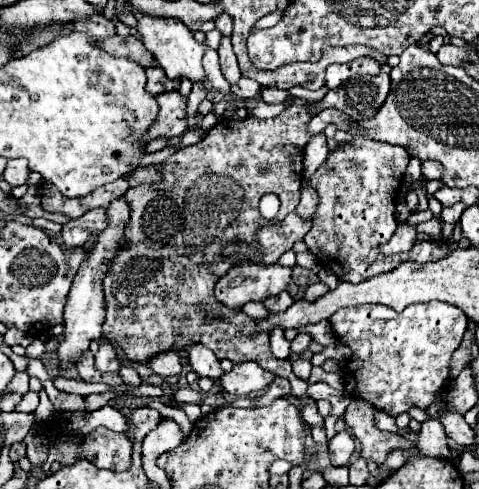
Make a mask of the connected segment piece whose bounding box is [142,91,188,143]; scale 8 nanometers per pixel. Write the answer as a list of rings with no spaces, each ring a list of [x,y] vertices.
[[[170,91],[170,93],[162,93],[156,95],[156,101],[160,103],[160,113],[156,123],[148,129],[146,137],[142,139],[144,143],[156,139],[156,137],[180,137],[188,131],[188,123],[186,123],[186,105],[188,99],[184,99],[178,91]]]

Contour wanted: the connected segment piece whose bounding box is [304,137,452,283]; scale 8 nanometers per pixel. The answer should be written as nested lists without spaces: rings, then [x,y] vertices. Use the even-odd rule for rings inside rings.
[[[354,137],[352,143],[342,143],[338,151],[330,151],[326,163],[310,177],[310,185],[320,197],[320,207],[304,243],[340,281],[360,283],[368,277],[388,273],[402,261],[428,263],[440,261],[452,253],[452,249],[440,241],[426,241],[426,253],[420,243],[410,255],[380,255],[380,251],[376,251],[376,245],[388,243],[396,231],[396,193],[402,185],[408,161],[410,155],[404,147]]]

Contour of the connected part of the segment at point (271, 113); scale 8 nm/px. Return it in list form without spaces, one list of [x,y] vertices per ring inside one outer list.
[[[288,97],[288,99],[286,99],[284,103],[280,103],[280,105],[268,105],[268,103],[264,103],[264,101],[258,101],[258,103],[254,103],[254,107],[250,109],[250,113],[252,113],[256,119],[276,117],[276,115],[280,115],[292,101],[294,101],[294,97]]]

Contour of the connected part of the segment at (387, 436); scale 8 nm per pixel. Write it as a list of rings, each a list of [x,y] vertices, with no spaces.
[[[352,399],[346,407],[344,421],[352,429],[354,437],[360,441],[362,451],[360,455],[366,461],[376,461],[376,465],[382,465],[384,459],[392,449],[404,449],[406,439],[396,433],[378,431],[374,425],[374,407],[364,399]]]

